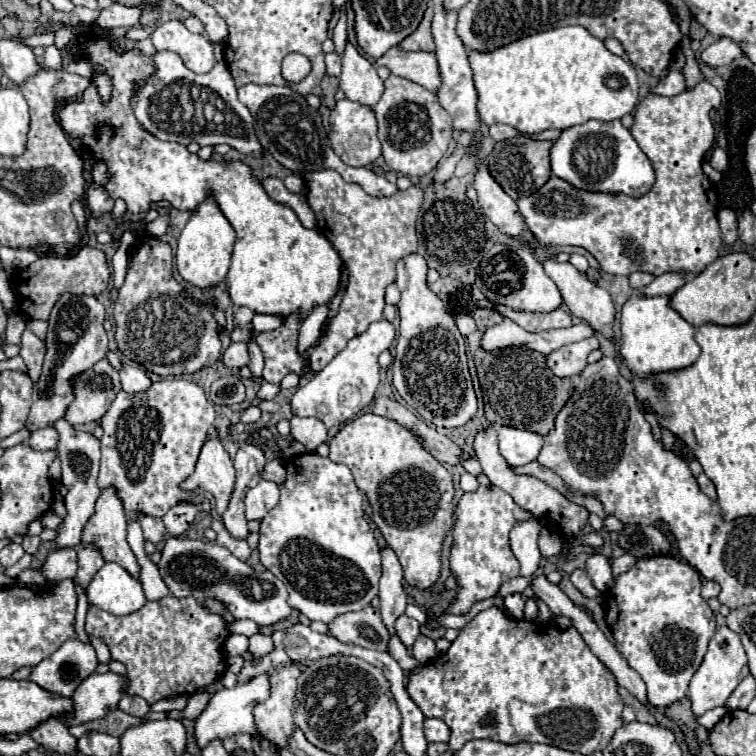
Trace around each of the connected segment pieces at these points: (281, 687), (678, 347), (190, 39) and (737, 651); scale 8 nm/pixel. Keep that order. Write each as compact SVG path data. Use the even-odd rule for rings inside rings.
M274 650L274 652L270 652L270 654L266 654L266 656L262 656L256 664L252 664L252 654L250 652L246 652L244 654L244 668L242 668L242 672L238 674L238 682L246 682L248 678L252 678L252 676L256 676L256 674L260 674L260 672L270 672L270 682L272 682L272 694L270 694L270 698L266 700L266 702L262 702L262 704L258 704L256 708L254 708L254 718L256 718L256 726L258 726L258 730L268 738L268 740L272 740L276 746L288 746L286 742L288 742L288 736L292 734L292 730L294 730L294 722L292 722L292 704L294 704L294 696L296 696L296 680L298 680L298 676L300 676L300 670L298 668L294 668L294 666L290 666L290 658L288 658L288 654L284 652L284 650Z
M634 294L622 308L622 342L620 356L632 374L648 378L656 372L674 372L688 368L700 356L700 346L694 340L694 326L688 324L676 310L670 308L668 296L646 298Z
M182 22L158 24L152 34L152 44L156 50L172 50L182 62L196 74L210 72L216 64L212 44L202 34L192 34Z
M722 626L720 630L716 630L716 634L710 640L708 652L704 656L704 662L700 664L698 672L694 674L692 682L690 682L690 690L688 690L688 698L692 700L692 712L696 716L702 716L706 710L716 708L716 706L724 706L728 696L732 694L732 690L740 684L740 680L744 680L750 674L748 670L748 658L746 652L742 648L740 636L736 632L732 632L728 626Z

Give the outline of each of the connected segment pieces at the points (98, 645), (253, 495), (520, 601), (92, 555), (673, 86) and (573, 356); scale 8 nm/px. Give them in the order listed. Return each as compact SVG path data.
M90 636L90 644L98 652L98 662L110 662L110 650L98 636Z
M260 480L252 490L248 490L244 504L246 504L246 518L248 520L262 520L280 500L280 488L276 482Z
M513 593L504 598L504 608L516 620L520 620L524 616L524 604L526 604L526 596L520 593Z
M90 544L76 546L76 552L78 552L78 574L74 580L86 590L88 584L92 582L92 576L104 566L104 560L98 554L98 550Z
M670 70L670 74L666 78L662 78L652 92L658 96L676 96L676 94L684 92L684 88L686 88L684 74L680 70Z
M590 336L586 340L580 340L580 342L574 342L574 344L568 344L564 348L554 350L552 354L546 356L546 364L560 378L576 376L576 374L580 374L584 370L588 354L592 350L596 350L598 346L600 346L598 338Z

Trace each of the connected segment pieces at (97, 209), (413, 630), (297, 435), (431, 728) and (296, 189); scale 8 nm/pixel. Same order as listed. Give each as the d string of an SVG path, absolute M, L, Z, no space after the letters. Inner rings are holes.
M98 184L88 186L86 202L88 202L88 210L96 216L102 216L104 212L112 212L114 208L114 200L108 196L104 186L98 186Z
M402 614L396 624L394 624L394 630L396 630L396 636L402 640L402 644L406 648L410 648L416 640L416 636L420 634L420 624L414 620L414 618L408 618L406 614Z
M292 416L290 420L292 426L292 438L300 444L304 444L304 448L308 452L316 452L316 448L324 442L328 442L328 428L316 420L316 418L300 418L300 416Z
M428 718L428 720L424 722L424 734L426 734L426 740L428 740L428 742L448 742L448 738L450 738L450 728L448 728L442 720Z
M293 173L285 178L284 185L292 193L301 193L304 180L301 175Z

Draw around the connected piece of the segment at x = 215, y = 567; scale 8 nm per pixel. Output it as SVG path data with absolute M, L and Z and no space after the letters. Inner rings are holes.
M168 538L158 568L174 596L194 596L198 602L216 598L226 604L234 618L248 618L254 620L258 626L272 626L280 620L286 620L292 612L288 604L288 590L282 580L278 580L268 570L258 574L246 562L240 562L236 556L232 556L230 550L212 542Z

